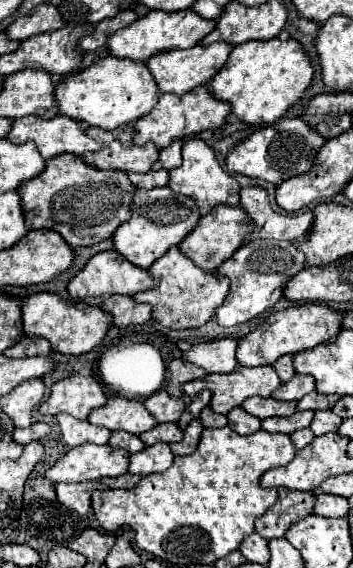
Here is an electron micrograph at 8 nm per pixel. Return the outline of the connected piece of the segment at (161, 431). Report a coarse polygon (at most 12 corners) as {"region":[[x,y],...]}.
{"region":[[157,424],[139,434],[145,446],[171,444],[183,438],[177,424]]}

